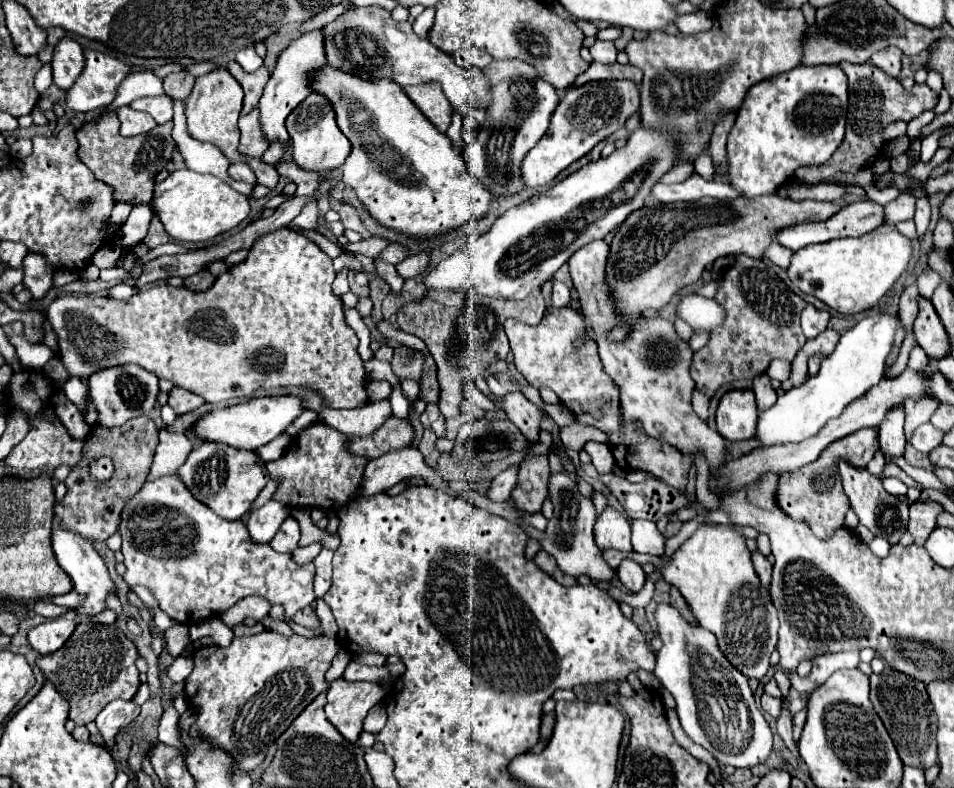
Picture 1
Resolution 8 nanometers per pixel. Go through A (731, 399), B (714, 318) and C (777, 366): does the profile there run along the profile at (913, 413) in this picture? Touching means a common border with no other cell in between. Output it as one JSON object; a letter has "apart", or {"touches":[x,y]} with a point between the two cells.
{"A":"apart","B":"apart","C":"apart"}

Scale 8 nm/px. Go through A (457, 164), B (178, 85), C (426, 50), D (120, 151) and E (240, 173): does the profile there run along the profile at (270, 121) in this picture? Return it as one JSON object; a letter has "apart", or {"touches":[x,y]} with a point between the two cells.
{"A":{"touches":[310,77]},"B":"apart","C":{"touches":[323,46]},"D":"apart","E":"apart"}

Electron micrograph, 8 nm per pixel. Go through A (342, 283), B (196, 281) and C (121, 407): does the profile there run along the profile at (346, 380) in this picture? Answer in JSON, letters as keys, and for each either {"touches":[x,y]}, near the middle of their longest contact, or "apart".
{"A":{"touches":[332,288]},"B":{"touches":[199,291]},"C":{"touches":[124,364]}}

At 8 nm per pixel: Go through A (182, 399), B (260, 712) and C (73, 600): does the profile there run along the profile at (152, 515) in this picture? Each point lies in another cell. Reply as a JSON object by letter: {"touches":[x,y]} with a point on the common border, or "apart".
{"A":"apart","B":{"touches":[304,636]},"C":"apart"}

